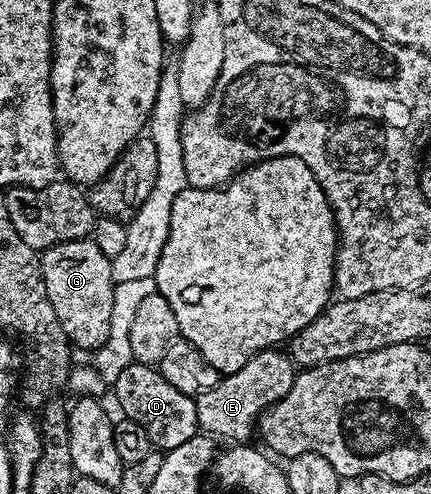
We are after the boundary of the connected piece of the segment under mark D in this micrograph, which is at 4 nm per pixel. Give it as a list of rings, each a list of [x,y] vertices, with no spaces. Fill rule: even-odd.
[[[131,363],[122,372],[117,380],[112,383],[112,390],[116,394],[116,400],[121,408],[120,411],[125,417],[140,424],[151,438],[153,447],[167,452],[190,441],[199,431],[198,427],[198,406],[197,401],[176,387],[169,385],[168,380],[159,374],[155,367],[148,364]]]

